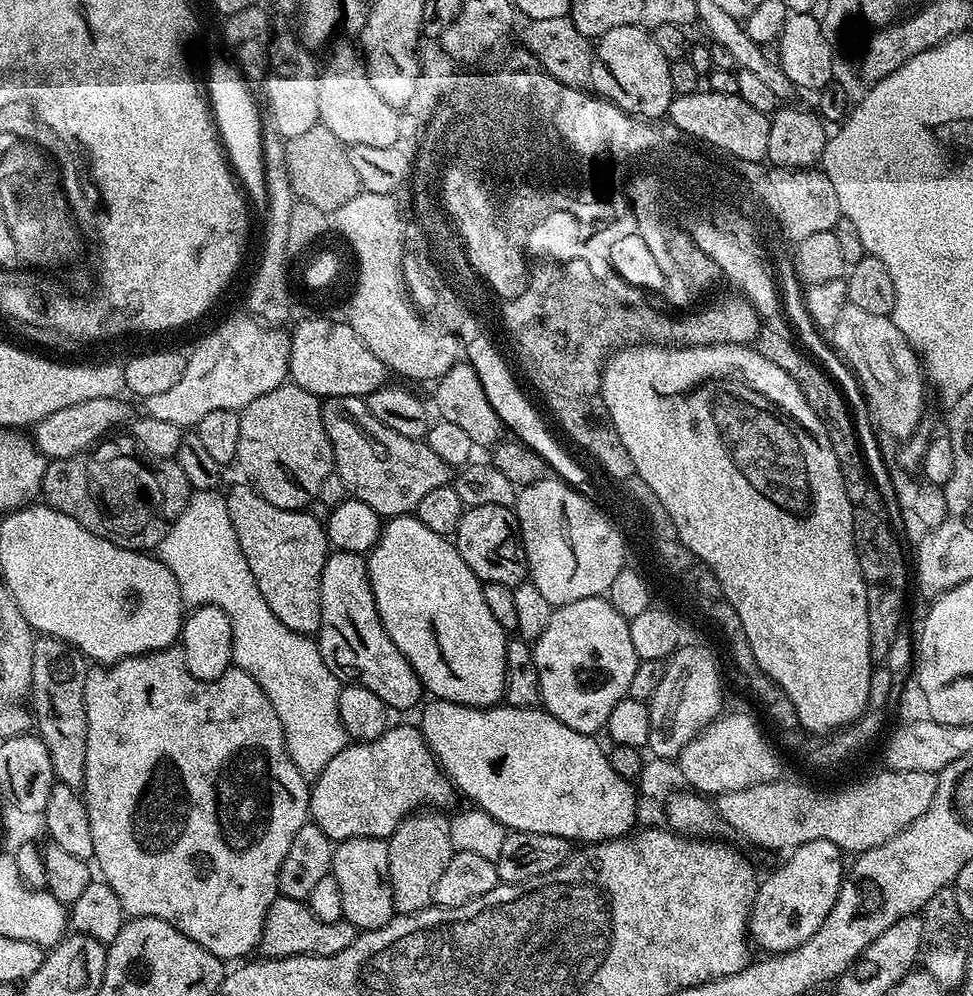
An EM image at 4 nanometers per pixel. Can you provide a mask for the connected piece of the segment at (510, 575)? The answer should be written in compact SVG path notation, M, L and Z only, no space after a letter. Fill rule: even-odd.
M474 506L465 508L454 533L454 543L462 562L474 570L484 584L506 584L515 586L523 583L529 575L524 543L520 540L518 518L512 508L506 506Z

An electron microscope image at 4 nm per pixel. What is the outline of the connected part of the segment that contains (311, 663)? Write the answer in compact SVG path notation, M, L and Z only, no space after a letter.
M193 491L186 502L186 510L171 521L168 533L160 544L158 558L174 574L178 582L181 601L185 605L208 605L218 607L225 612L232 631L232 659L235 667L246 670L258 686L270 698L274 710L278 714L278 722L282 722L284 741L288 747L294 766L305 778L315 778L326 770L330 758L338 754L349 743L350 738L338 718L338 694L342 681L332 673L330 666L320 653L320 645L312 636L303 636L300 632L282 626L278 618L274 618L274 610L266 606L266 598L262 598L262 590L258 590L258 582L254 582L254 574L250 574L250 566L246 566L246 554L242 554L242 546L238 546L238 534L234 534L234 526L230 526L230 514L226 510L224 496L219 491Z

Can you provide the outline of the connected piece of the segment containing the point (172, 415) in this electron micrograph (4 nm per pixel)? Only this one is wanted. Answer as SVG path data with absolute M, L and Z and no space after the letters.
M245 314L232 316L229 320L224 320L213 332L208 332L186 356L186 370L182 370L182 378L178 378L178 383L170 386L166 394L154 394L143 397L143 411L154 418L162 418L162 422L174 422L182 430L191 429L206 414L213 410L234 410L240 412L254 398L262 398L262 394L270 394L280 384L289 379L288 363L290 362L290 342L291 335L283 327L269 326L261 321L255 320Z

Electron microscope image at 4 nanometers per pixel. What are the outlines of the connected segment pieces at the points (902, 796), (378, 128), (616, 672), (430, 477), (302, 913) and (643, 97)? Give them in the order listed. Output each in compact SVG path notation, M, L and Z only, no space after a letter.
M879 771L845 788L811 788L808 784L781 778L746 790L724 792L715 797L714 805L728 828L732 827L738 835L760 848L788 854L806 842L821 840L834 842L841 853L859 854L902 834L902 830L922 818L934 802L937 773Z
M348 44L338 47L329 58L325 68L323 65L318 78L318 110L320 123L328 130L333 131L346 146L364 145L381 147L382 149L393 148L399 143L400 118L399 111L392 108L388 102L379 97L377 90L370 83L367 65L355 45Z
M591 596L553 607L552 617L541 636L534 641L532 653L534 666L538 666L543 711L570 726L570 730L578 730L587 736L596 736L599 728L601 731L607 725L610 710L614 710L614 706L618 706L618 702L628 695L630 682L641 662L640 655L634 650L634 642L630 642L628 620L618 614L612 601L604 596Z
M329 396L320 405L322 410L322 422L326 426L326 438L330 438L330 446L334 454L334 470L342 478L342 482L346 482L349 493L355 499L366 502L366 506L370 506L375 510L381 518L391 518L393 516L406 516L415 513L418 502L422 502L425 494L430 494L430 490L438 490L439 488L449 487L450 481L453 479L454 470L446 462L442 462L442 458L438 458L438 454L434 454L434 450L430 450L430 446L423 439L415 440L414 438L406 438L402 434L398 434L394 430L390 430L390 426L382 426L382 422L378 422L378 418L374 418L374 414L370 414L367 399L359 396Z
M277 895L266 914L258 948L261 953L264 951L265 957L274 960L282 960L285 956L329 956L338 954L338 950L346 950L346 946L354 942L356 935L358 929L348 920L322 922L314 918L305 901Z
M614 26L614 30L606 30L606 34L599 37L592 54L590 84L596 95L635 117L663 117L674 95L666 54L658 50L658 42L654 42L651 31L638 26Z

